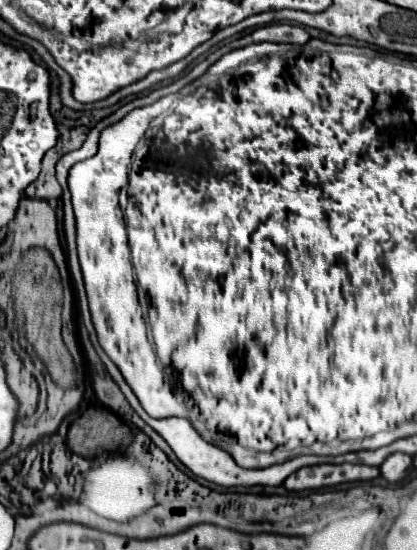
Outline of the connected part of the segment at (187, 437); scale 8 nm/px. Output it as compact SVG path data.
M99 349L97 355L99 355L99 359L103 361L103 365L105 365L105 369L109 371L109 375L113 377L113 381L115 381L115 383L119 385L119 389L123 391L123 395L125 395L125 399L129 401L129 405L133 407L133 411L169 443L169 447L173 449L173 453L177 455L177 459L179 459L193 475L203 477L203 479L207 479L207 481L211 481L211 483L217 483L217 485L223 485L223 487L235 487L235 485L247 485L247 487L251 487L251 485L281 485L291 473L295 473L297 469L301 469L301 467L305 467L305 465L317 465L317 463L327 463L327 461L329 461L329 463L345 463L345 461L347 461L347 455L339 455L339 457L301 455L301 457L295 457L295 459L285 461L285 463L281 463L281 465L271 465L271 467L267 467L267 469L243 469L243 467L239 467L239 465L231 459L229 453L225 453L223 449L217 449L217 447L209 445L209 443L191 427L191 423L189 423L187 419L183 419L183 417L153 419L153 417L149 417L149 415L139 407L137 397L133 395L133 391L129 389L129 385L127 385L125 379L121 377L119 369L109 361L109 357L105 357L103 349Z

